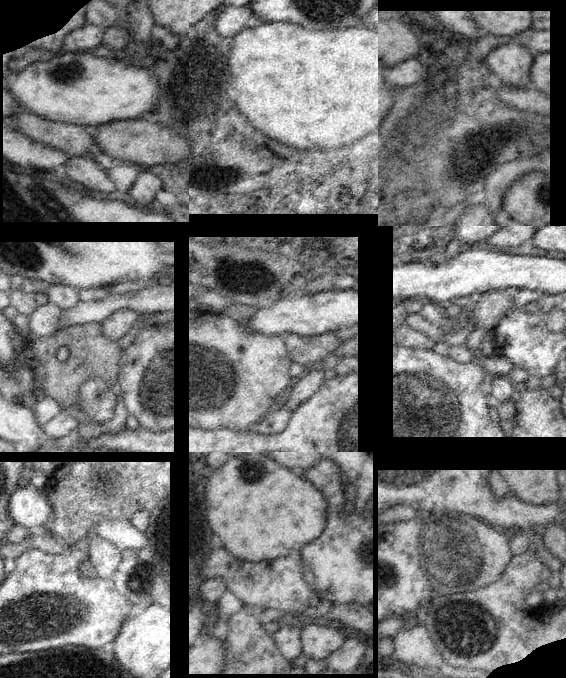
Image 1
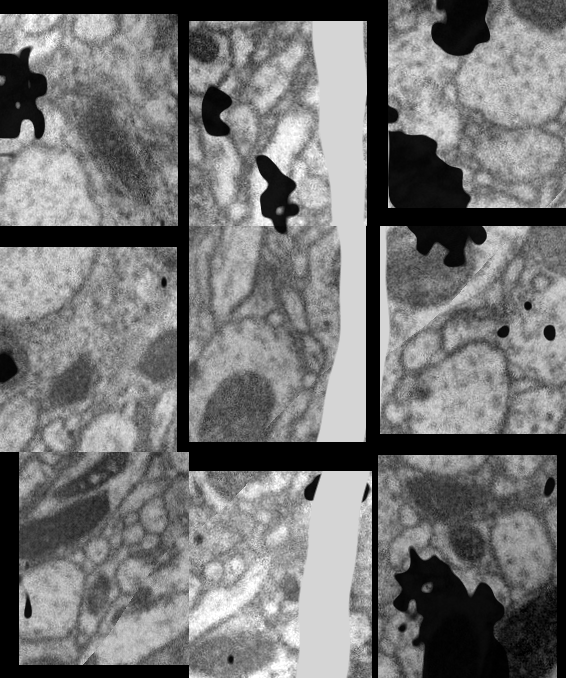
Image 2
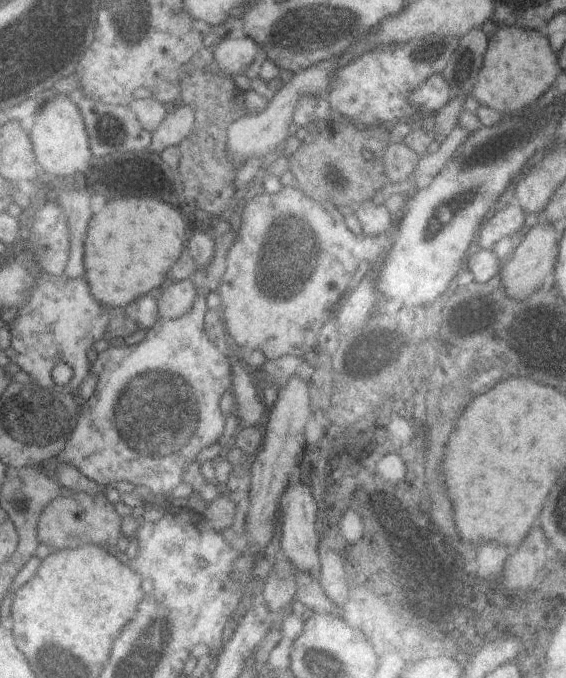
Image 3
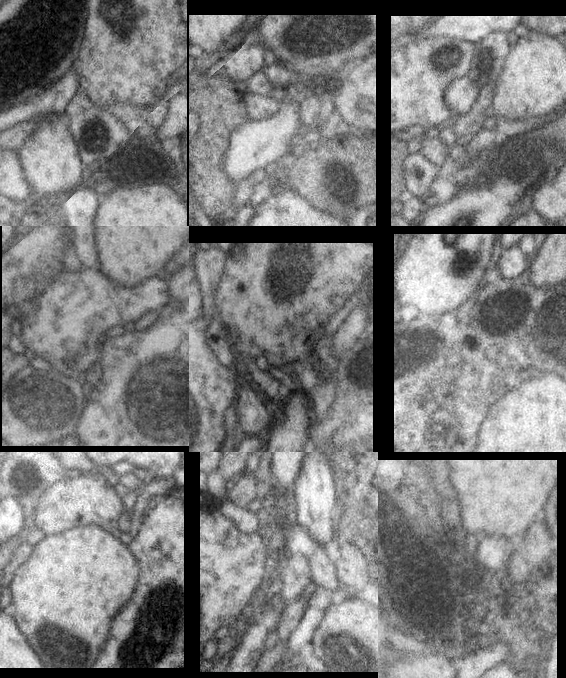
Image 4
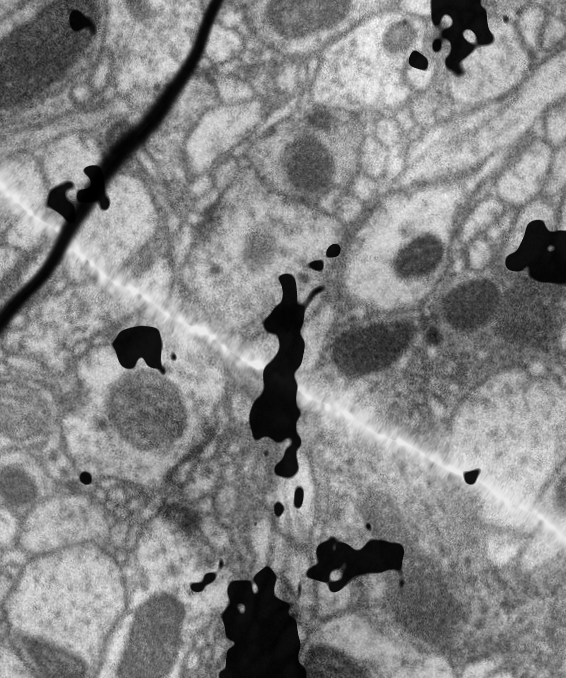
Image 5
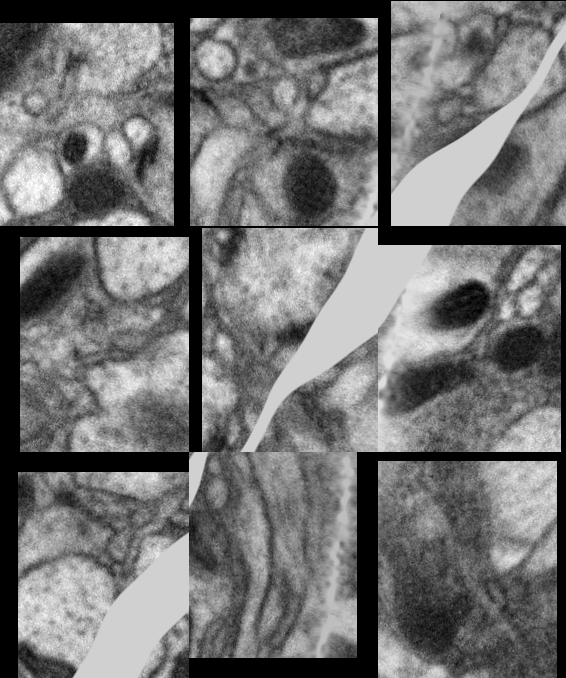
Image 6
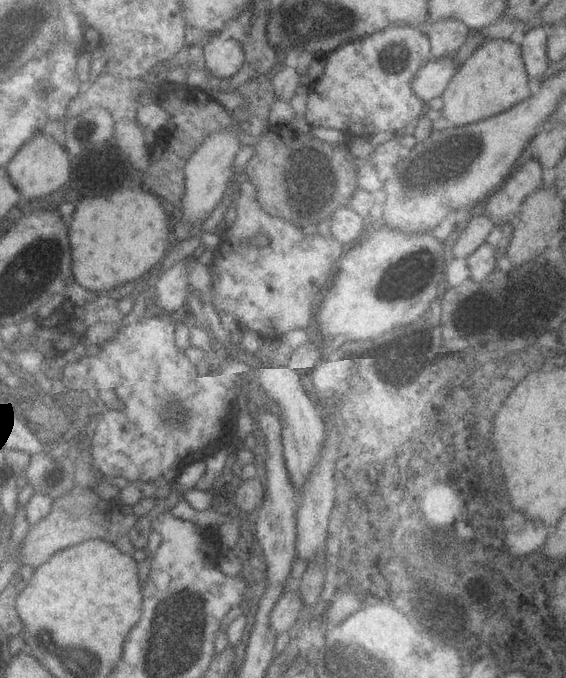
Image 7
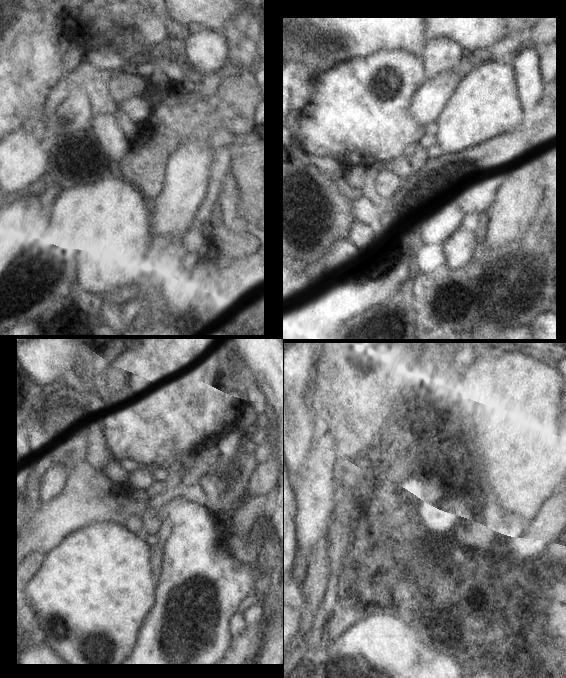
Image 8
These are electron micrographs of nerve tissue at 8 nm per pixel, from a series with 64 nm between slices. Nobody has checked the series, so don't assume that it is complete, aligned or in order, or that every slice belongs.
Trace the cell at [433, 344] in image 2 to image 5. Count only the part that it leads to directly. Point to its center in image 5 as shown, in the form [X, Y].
[156, 283]

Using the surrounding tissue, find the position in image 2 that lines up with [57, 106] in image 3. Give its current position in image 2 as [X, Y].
[526, 570]

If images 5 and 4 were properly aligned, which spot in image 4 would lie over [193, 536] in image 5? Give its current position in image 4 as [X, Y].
[216, 524]

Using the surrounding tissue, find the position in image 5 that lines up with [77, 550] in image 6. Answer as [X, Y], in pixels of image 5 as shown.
[79, 538]

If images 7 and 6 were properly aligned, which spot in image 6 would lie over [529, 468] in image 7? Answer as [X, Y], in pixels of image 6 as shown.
[520, 487]

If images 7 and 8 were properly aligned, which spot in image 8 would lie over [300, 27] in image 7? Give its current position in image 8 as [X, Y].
[293, 47]

